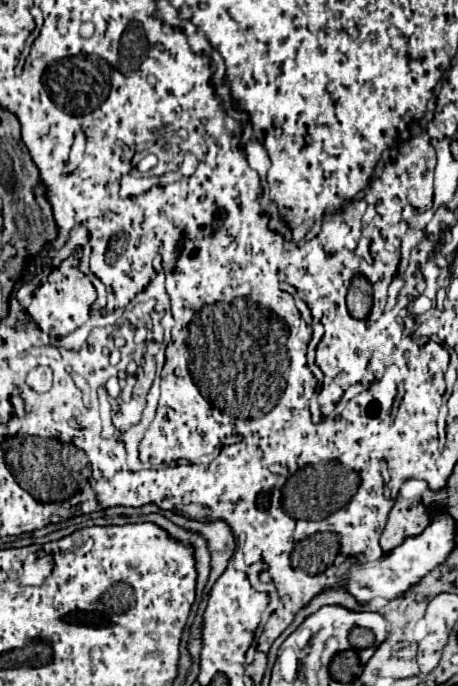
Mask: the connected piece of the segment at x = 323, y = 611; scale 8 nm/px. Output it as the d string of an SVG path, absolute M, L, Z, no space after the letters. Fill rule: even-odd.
M325 605L301 625L307 625L315 635L321 637L347 637L353 627L367 627L375 633L378 646L387 637L387 621L379 613L351 611L343 605Z

